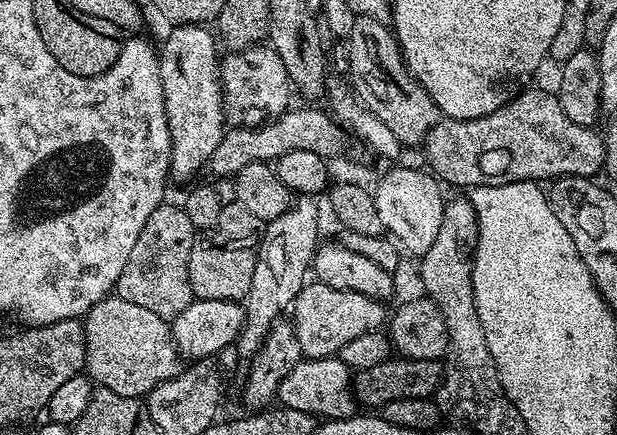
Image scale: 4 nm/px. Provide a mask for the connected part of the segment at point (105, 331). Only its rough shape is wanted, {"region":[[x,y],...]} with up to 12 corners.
{"region":[[111,294],[86,313],[84,372],[145,398],[178,375],[160,314]]}

